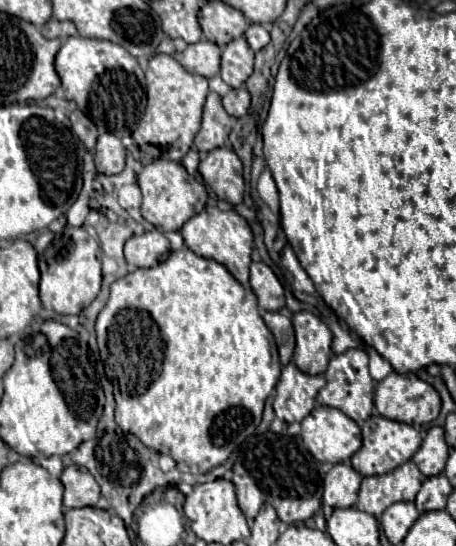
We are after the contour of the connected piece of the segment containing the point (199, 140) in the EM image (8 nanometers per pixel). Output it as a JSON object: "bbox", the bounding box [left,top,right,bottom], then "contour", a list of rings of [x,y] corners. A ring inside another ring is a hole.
{"bbox":[194,93,234,153],"contour":[[[208,93],[206,105],[204,105],[202,129],[194,139],[194,147],[200,153],[208,153],[212,149],[224,147],[232,131],[232,125],[234,125],[234,117],[226,115],[222,107],[222,97],[218,93]]]}

